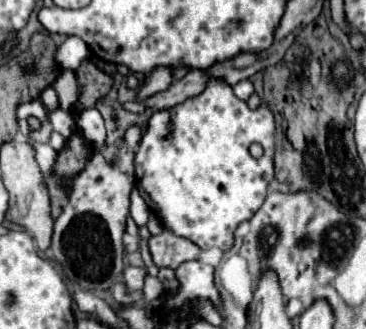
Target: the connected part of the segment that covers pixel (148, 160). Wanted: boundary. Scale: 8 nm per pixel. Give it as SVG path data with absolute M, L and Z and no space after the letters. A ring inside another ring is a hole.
M209 81L207 89L201 95L189 97L183 103L175 105L173 109L163 109L163 111L157 111L157 113L151 115L147 133L141 137L139 149L135 153L135 179L137 179L137 185L149 195L149 199L153 203L151 209L161 217L163 227L167 227L169 231L173 231L179 237L185 237L185 239L193 241L197 247L203 247L203 249L217 247L221 251L229 251L233 247L233 243L235 243L235 231L237 231L237 227L241 223L249 221L253 217L253 213L261 207L261 203L265 201L267 185L273 179L273 153L275 153L275 117L273 117L273 111L269 109L269 105L261 103L257 109L249 109L249 105L245 101L241 101L241 99L237 99L233 95L233 91L231 91L229 85L225 85L223 81ZM255 141L261 143L263 149L265 149L265 155L261 159L253 159L251 153L249 153L249 145L255 143Z

